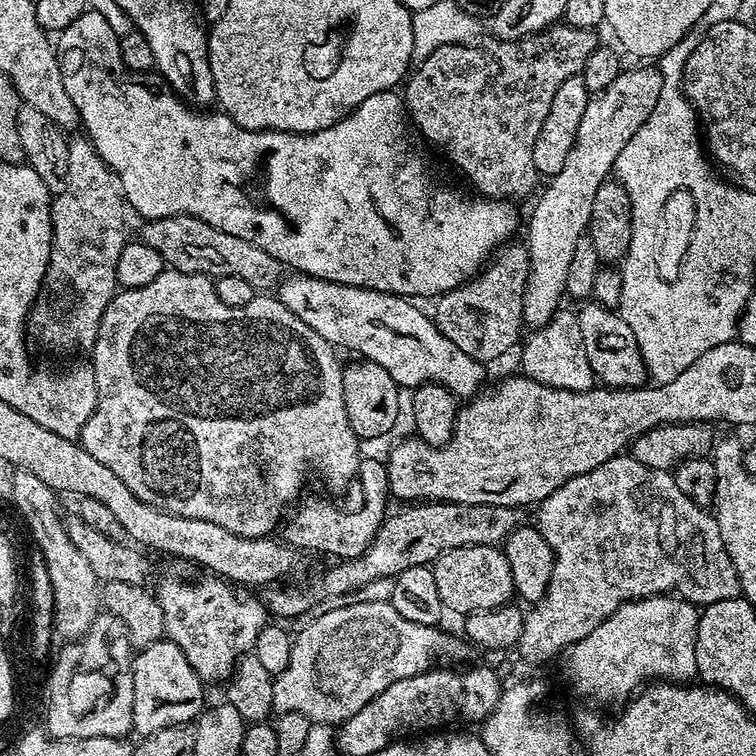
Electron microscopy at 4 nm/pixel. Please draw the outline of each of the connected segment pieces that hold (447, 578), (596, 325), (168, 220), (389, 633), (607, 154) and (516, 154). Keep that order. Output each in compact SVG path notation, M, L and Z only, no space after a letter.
M491 544L462 546L444 552L431 565L431 570L434 574L434 582L438 585L438 594L442 594L442 602L449 613L467 614L469 612L485 612L491 608L503 609L504 603L510 598L513 599L516 590L514 578L510 572L510 562L504 557L503 551L499 547Z
M595 302L585 303L581 308L584 309L576 312L578 330L582 332L582 346L586 346L586 359L590 362L593 377L611 389L641 387L649 379L650 373L640 353L638 338L619 311Z
M167 216L147 221L143 225L140 236L148 248L153 248L168 268L176 268L179 272L202 274L203 276L237 276L251 284L258 292L268 292L279 287L284 277L284 267L272 255L246 242L242 238L234 238L234 234L226 234L196 216Z
M389 601L358 602L357 605L342 606L340 609L330 610L329 613L317 615L313 619L300 633L295 633L290 662L286 666L286 670L279 672L273 682L273 709L280 714L297 712L304 715L312 724L339 726L345 720L354 718L354 714L358 714L374 698L378 698L378 694L382 694L382 690L386 690L386 686L394 686L394 682L398 682L402 678L414 678L414 674L422 674L441 662L468 660L471 658L472 652L474 653L473 645L469 644L467 639L461 638L459 635L457 635L458 637L451 636L448 632L439 632L441 629L436 626L422 626L418 622L410 622L406 618L402 618L398 614L398 610L394 610L394 606Z
M655 67L652 68L632 68L621 71L618 78L614 78L614 82L610 82L610 86L606 86L606 90L595 93L589 99L586 106L586 114L582 114L582 122L578 126L578 134L574 138L574 146L570 150L570 154L566 157L566 163L562 165L562 170L558 170L558 174L554 174L545 184L544 193L540 197L535 197L536 205L532 208L532 217L527 217L526 228L528 224L528 240L526 239L526 247L528 250L528 281L526 282L526 290L524 291L524 321L525 325L530 326L529 329L535 330L541 328L543 324L549 324L552 317L556 315L558 309L561 307L560 296L563 297L566 293L566 273L570 270L570 258L574 258L574 246L578 246L578 242L588 230L588 223L590 222L590 206L594 206L594 194L598 194L598 186L603 184L605 180L613 175L616 159L621 150L626 147L626 142L630 142L630 138L634 138L634 134L638 130L638 126L642 126L642 122L646 122L646 118L650 118L650 114L654 110L654 106L660 97L660 91L664 85L664 77L660 75Z
M557 22L521 40L484 38L470 44L438 46L411 69L403 85L402 95L408 115L419 133L421 131L432 143L444 148L479 195L489 198L531 197L532 187L538 181L534 166L534 142L538 130L542 130L542 122L546 122L546 114L550 114L550 102L554 102L558 86L562 86L566 78L581 75L586 58L601 47L602 40L596 35L591 28L575 28Z

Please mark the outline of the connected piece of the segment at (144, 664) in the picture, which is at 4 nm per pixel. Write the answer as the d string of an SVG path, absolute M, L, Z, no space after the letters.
M167 638L156 640L150 646L139 649L132 661L134 674L134 722L133 729L141 737L153 736L158 730L170 726L191 725L206 708L204 702L205 681L186 662L186 654L175 642Z

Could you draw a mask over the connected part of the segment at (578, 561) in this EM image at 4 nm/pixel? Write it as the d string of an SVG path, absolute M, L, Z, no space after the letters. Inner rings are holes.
M617 454L602 462L602 466L570 478L543 500L535 512L535 527L550 542L554 554L554 570L546 594L527 609L528 617L522 620L524 633L520 636L518 653L532 664L544 664L586 638L598 622L610 618L627 600L675 594L681 600L707 606L741 595L739 574L724 549L715 515L682 494L672 472L642 466L630 454Z

